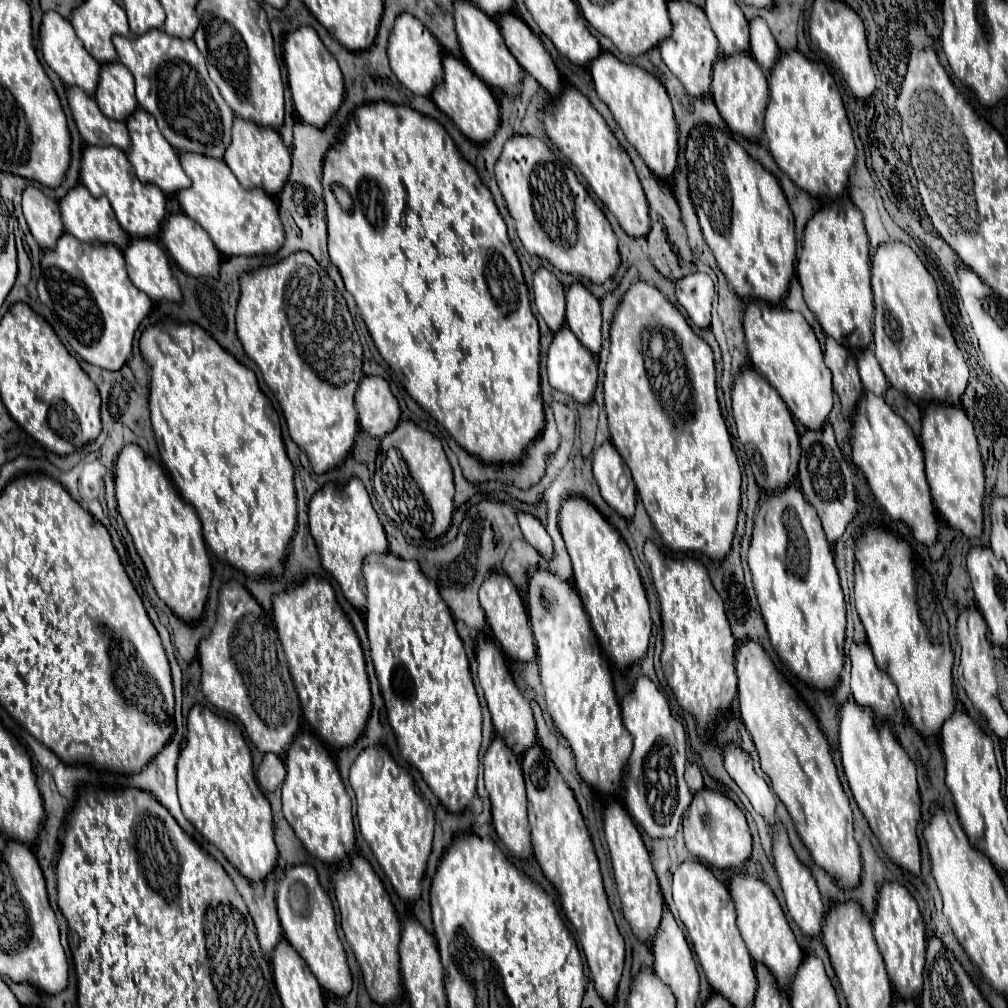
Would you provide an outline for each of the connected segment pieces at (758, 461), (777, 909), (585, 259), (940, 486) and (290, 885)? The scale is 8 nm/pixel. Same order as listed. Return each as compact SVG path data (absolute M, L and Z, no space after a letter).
M745 368L733 382L733 418L739 440L749 462L755 466L757 484L767 490L785 488L797 474L799 464L799 432L785 402L767 386L767 380L753 368Z
M739 874L731 880L729 892L731 892L731 898L737 908L737 928L741 932L741 938L743 938L753 962L765 964L769 968L769 972L773 974L779 990L787 992L789 984L791 984L791 976L795 974L795 970L799 968L799 964L803 960L803 952L785 920L785 914L777 902L777 898L773 896L771 888L763 880L745 876L745 874Z
M509 138L495 164L495 178L507 202L507 210L515 220L517 236L531 256L551 262L565 274L579 274L593 284L603 284L615 276L621 264L617 236L575 172L565 174L565 166L557 154L541 138Z
M929 404L923 412L921 446L925 454L927 482L939 516L967 538L979 538L983 532L985 476L977 438L965 410L947 404Z
M299 864L299 866L291 866L289 870L285 870L277 886L277 912L279 912L285 940L307 962L319 986L329 996L335 996L335 998L347 996L351 992L353 980L351 980L351 970L347 964L343 944L337 936L335 910L333 910L329 896L319 884L315 870L309 864Z

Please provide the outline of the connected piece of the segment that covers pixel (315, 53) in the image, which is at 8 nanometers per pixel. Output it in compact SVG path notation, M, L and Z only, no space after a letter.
M301 26L295 32L291 32L283 44L283 50L285 50L287 80L289 80L293 104L295 104L299 118L315 128L325 128L331 116L339 110L343 96L345 96L343 76L341 76L335 56L327 52L317 32L309 26Z

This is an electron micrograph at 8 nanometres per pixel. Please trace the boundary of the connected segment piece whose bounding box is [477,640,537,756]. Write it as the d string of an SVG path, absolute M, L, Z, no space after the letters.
M481 640L477 646L477 662L479 662L479 682L491 712L491 722L495 732L505 740L505 744L513 750L513 754L523 754L525 750L529 750L537 736L535 736L535 720L531 714L531 704L527 702L527 698L521 694L521 690L517 688L513 676L509 674L507 666L505 666L505 658L501 654L501 650L497 648L495 642L491 640Z

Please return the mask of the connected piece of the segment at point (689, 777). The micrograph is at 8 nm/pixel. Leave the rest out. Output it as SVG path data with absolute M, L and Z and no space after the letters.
M687 764L685 780L687 780L687 786L691 792L699 792L703 788L703 776L701 776L701 770L697 764Z

